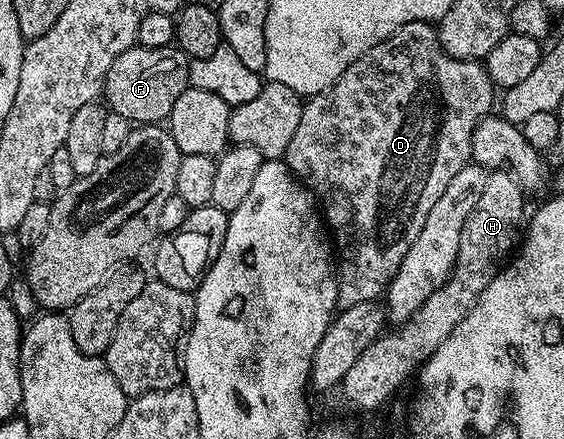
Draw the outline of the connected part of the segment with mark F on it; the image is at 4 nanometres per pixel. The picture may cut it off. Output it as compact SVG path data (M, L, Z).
M133 45L119 54L105 77L103 98L106 107L133 124L166 121L175 101L189 82L189 57L176 46L147 48Z

